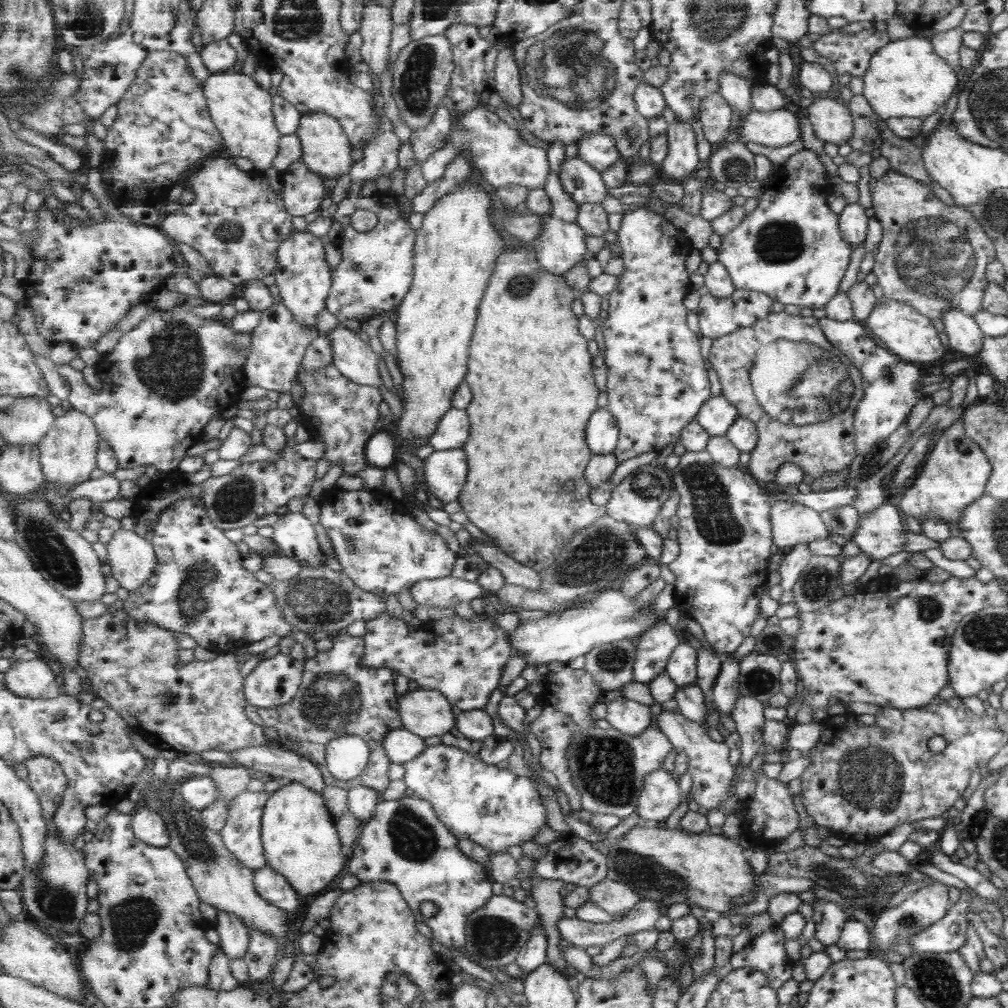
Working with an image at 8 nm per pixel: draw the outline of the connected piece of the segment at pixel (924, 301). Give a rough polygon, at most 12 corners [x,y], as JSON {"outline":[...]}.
{"outline":[[892,168],[869,181],[884,297],[983,309],[992,239]]}

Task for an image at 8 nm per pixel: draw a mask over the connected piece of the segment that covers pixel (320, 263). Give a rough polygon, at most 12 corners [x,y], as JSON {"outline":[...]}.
{"outline":[[296,231],[279,250],[283,304],[318,329],[334,269],[327,244]]}

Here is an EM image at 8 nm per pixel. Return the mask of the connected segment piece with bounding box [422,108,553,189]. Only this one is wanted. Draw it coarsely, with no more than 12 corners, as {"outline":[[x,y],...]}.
{"outline":[[493,108],[457,115],[448,144],[422,164],[441,181],[462,153],[495,188],[544,188],[548,149]]}

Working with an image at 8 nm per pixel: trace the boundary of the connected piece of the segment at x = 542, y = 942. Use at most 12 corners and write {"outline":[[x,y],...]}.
{"outline":[[536,928],[515,962],[523,977],[549,961],[549,936]]}

